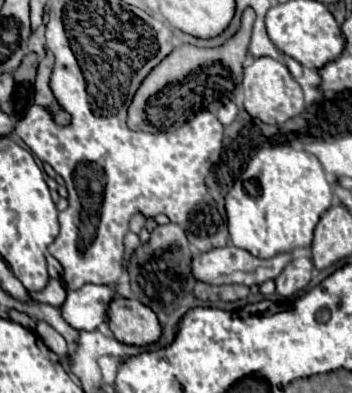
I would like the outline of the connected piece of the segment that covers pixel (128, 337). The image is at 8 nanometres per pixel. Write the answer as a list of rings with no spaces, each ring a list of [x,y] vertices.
[[[114,298],[108,310],[108,324],[118,342],[132,346],[148,346],[162,336],[158,316],[138,300]]]

